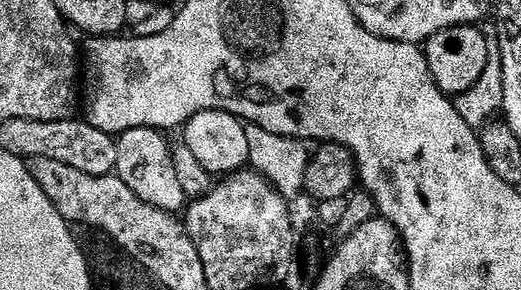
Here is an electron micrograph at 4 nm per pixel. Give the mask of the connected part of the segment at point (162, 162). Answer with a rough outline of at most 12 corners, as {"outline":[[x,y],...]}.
{"outline":[[127,129],[115,174],[139,199],[177,213],[187,198],[173,179],[158,130]]}

